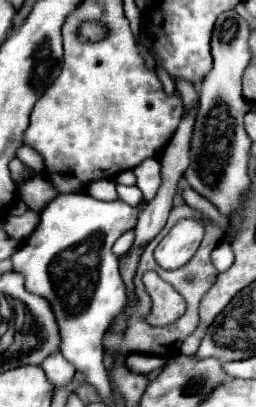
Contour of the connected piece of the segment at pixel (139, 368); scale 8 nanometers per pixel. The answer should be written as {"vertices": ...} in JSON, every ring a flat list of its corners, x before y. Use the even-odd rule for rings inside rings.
{"vertices":[[134,353,126,359,126,364,132,372,148,375,150,372,163,367,166,360,153,354]]}

